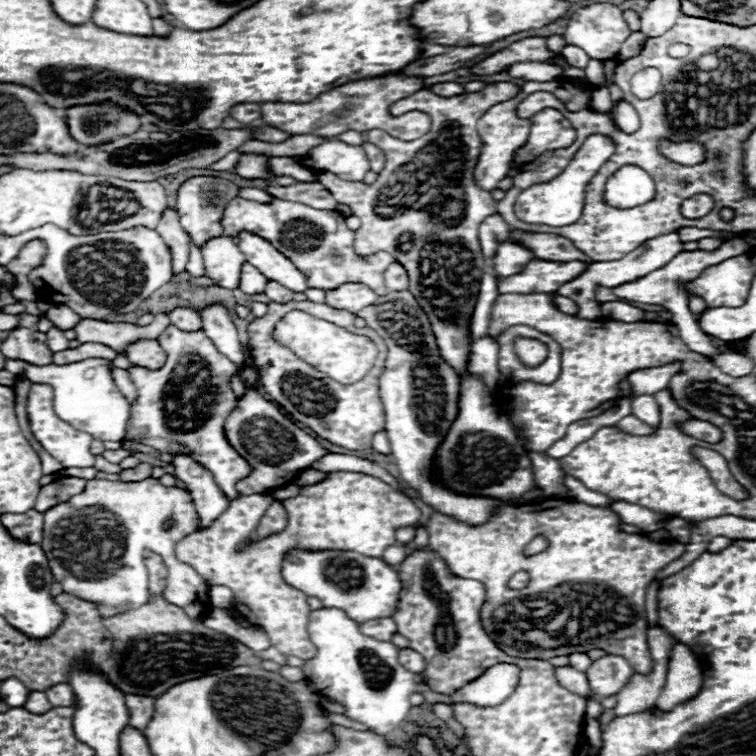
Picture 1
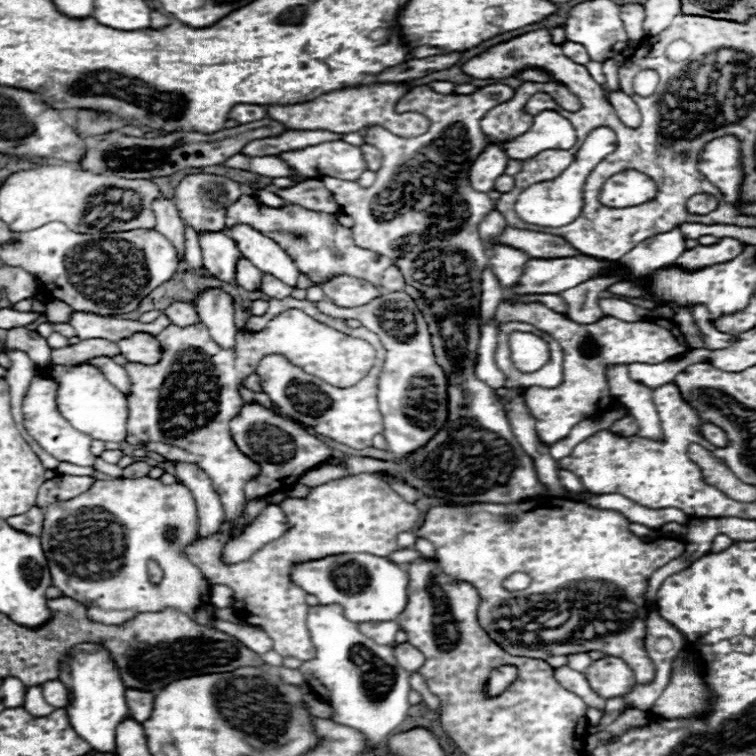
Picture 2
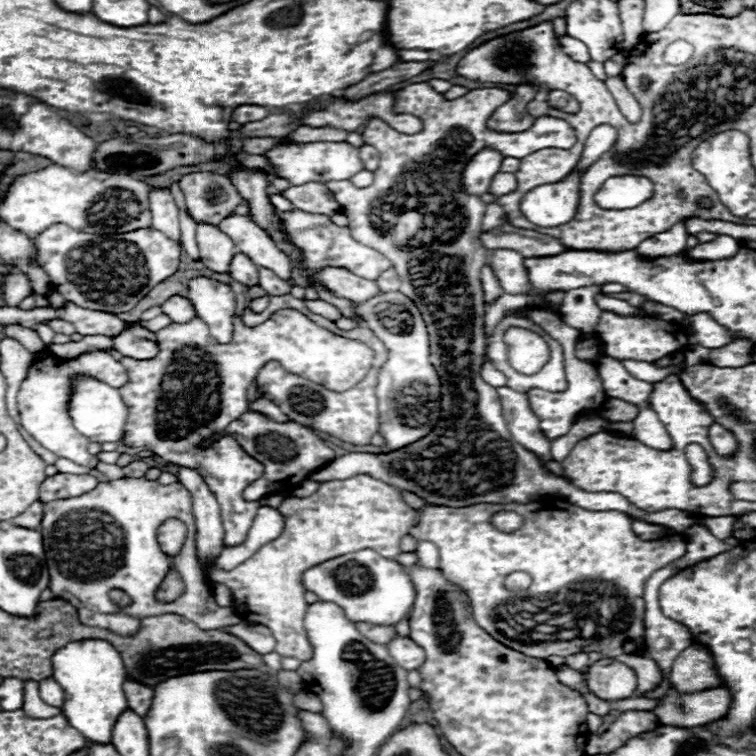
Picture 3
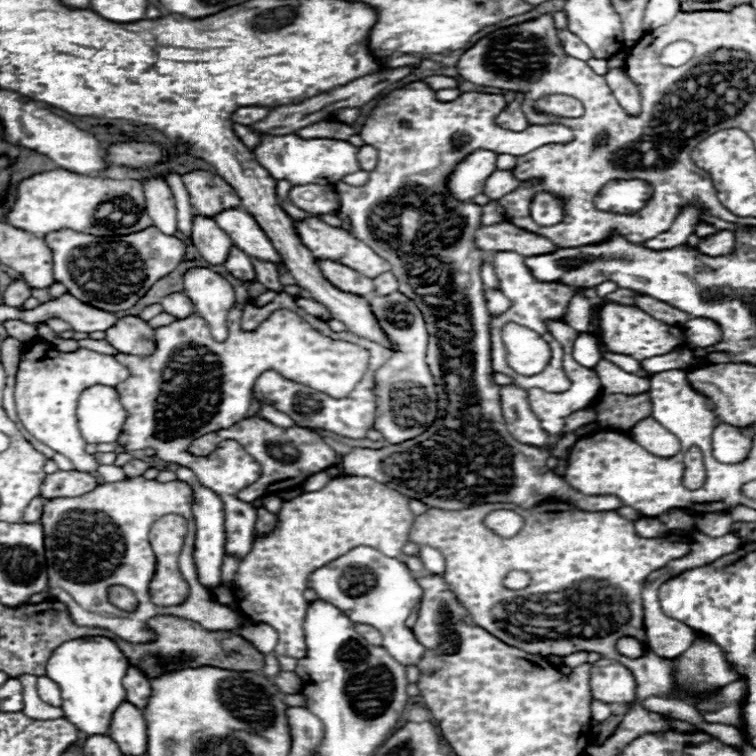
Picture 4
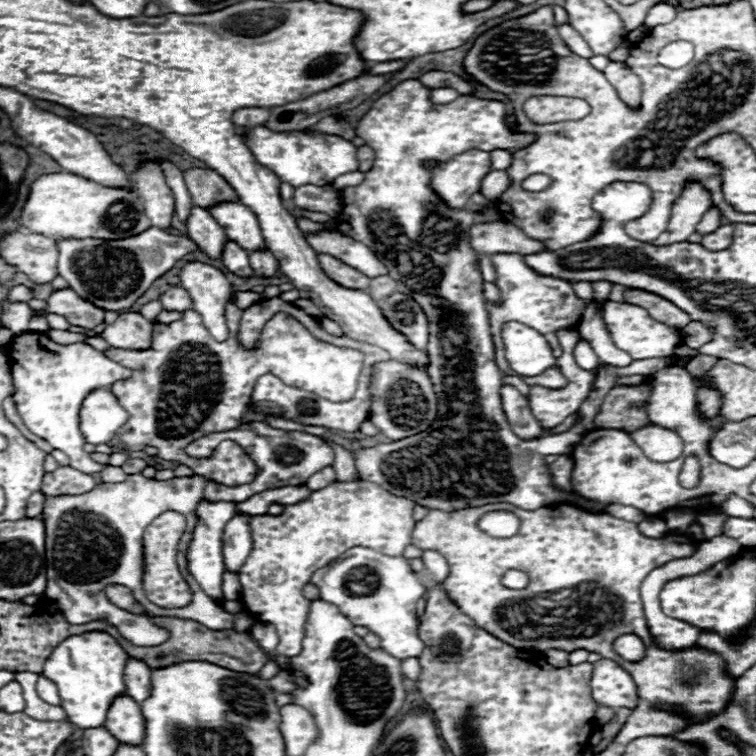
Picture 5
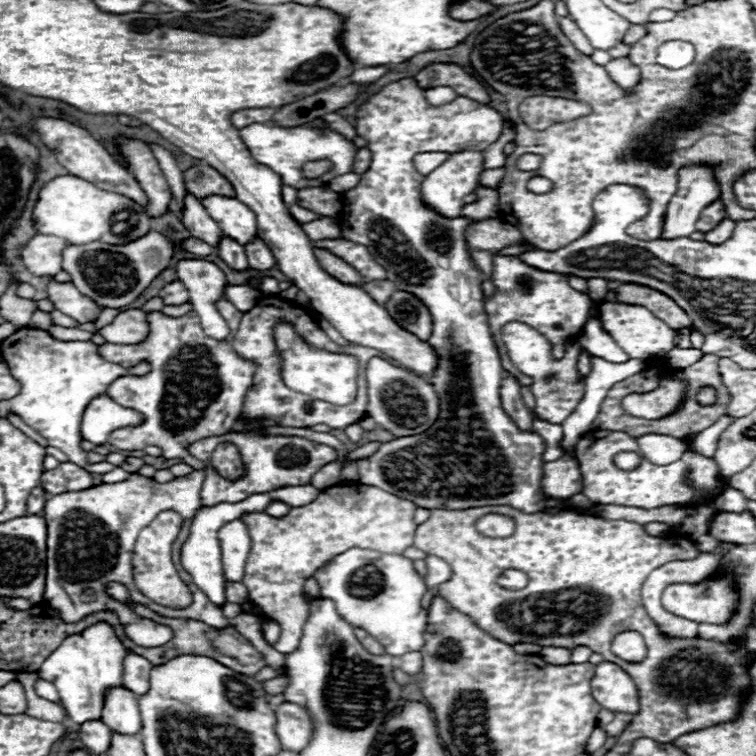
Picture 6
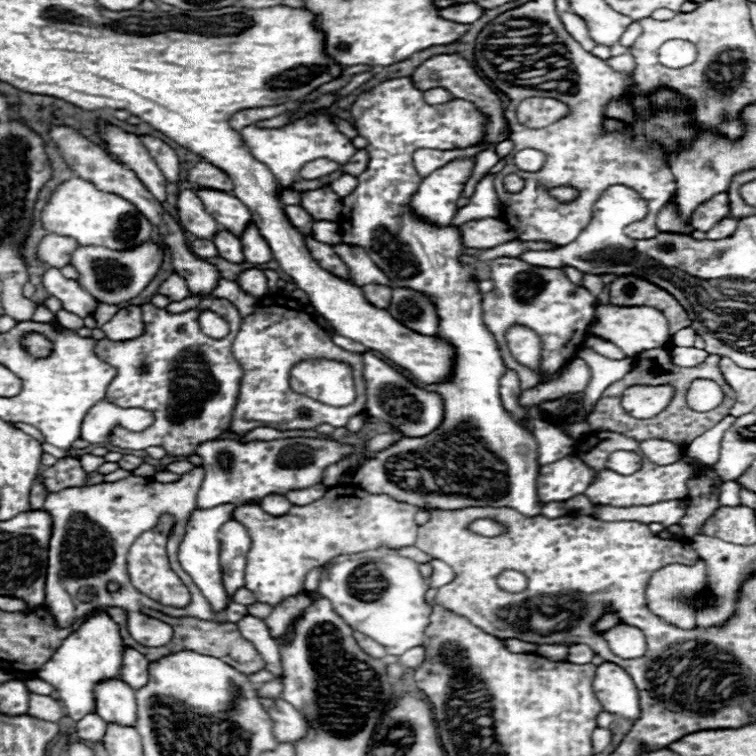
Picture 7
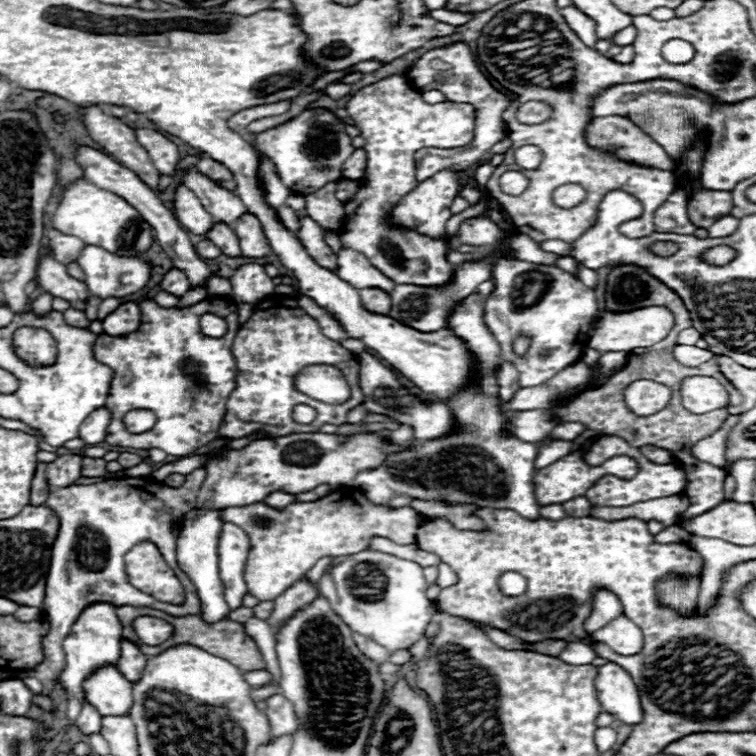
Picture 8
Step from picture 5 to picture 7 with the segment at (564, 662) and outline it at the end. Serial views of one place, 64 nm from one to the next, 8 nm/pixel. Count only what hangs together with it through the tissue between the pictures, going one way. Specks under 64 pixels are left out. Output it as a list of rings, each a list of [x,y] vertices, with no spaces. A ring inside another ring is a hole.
[[[562,644],[538,646],[538,654],[548,658],[548,660],[554,660],[554,662],[566,662],[568,660],[568,648],[562,646]]]

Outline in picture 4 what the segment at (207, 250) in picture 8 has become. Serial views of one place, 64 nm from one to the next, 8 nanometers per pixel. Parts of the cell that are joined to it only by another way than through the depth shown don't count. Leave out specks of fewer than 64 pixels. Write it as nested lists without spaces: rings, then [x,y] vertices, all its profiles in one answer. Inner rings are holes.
[[[158,228],[128,236],[92,236],[74,230],[56,230],[46,238],[52,250],[54,282],[62,282],[66,292],[76,300],[106,312],[132,308],[160,278],[178,268],[186,254],[184,240],[162,234]]]

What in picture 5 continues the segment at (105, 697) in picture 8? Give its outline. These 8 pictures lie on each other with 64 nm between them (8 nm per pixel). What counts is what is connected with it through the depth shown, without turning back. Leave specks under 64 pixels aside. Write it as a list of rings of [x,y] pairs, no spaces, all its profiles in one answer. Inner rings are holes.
[[[120,696],[120,700],[112,704],[112,712],[108,712],[108,724],[104,726],[122,744],[130,744],[130,746],[144,744],[146,728],[144,728],[140,704],[128,700],[126,696]]]

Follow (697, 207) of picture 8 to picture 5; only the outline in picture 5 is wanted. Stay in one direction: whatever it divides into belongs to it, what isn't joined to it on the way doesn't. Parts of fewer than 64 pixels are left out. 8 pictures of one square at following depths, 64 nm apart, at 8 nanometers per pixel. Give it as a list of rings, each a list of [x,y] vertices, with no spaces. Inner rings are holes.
[[[710,208],[710,210],[702,216],[700,224],[696,226],[696,232],[698,232],[698,234],[710,234],[710,232],[714,232],[720,224],[722,224],[720,212],[716,212],[716,208]]]

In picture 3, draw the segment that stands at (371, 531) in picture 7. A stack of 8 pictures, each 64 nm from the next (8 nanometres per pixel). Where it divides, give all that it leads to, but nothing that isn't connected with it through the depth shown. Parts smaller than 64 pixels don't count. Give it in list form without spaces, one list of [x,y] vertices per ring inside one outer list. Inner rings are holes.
[[[366,474],[348,478],[348,480],[324,482],[308,498],[286,498],[280,504],[280,512],[284,514],[284,520],[286,520],[286,526],[284,526],[284,532],[280,534],[280,538],[264,544],[250,560],[246,560],[244,564],[236,566],[230,572],[220,572],[220,568],[216,568],[216,566],[208,568],[208,578],[214,584],[224,584],[232,590],[234,608],[246,622],[264,624],[272,632],[272,636],[276,640],[274,652],[278,652],[280,656],[310,660],[312,644],[310,644],[310,640],[306,636],[306,628],[304,628],[304,616],[308,610],[308,602],[304,600],[306,590],[300,580],[302,572],[310,566],[320,564],[322,560],[330,560],[330,558],[358,552],[364,548],[370,548],[384,558],[396,558],[400,554],[400,538],[404,534],[408,534],[408,530],[412,526],[416,526],[418,512],[402,500],[398,488],[394,488],[378,478],[366,476]]]

